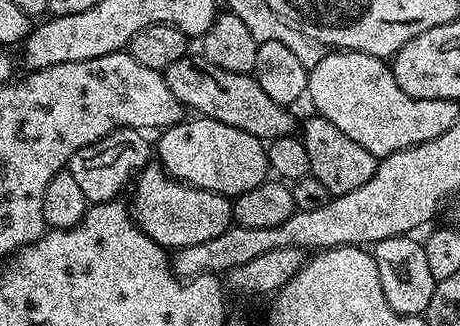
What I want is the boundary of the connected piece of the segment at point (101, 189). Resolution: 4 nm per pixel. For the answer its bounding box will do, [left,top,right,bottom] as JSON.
[66,129,150,205]

